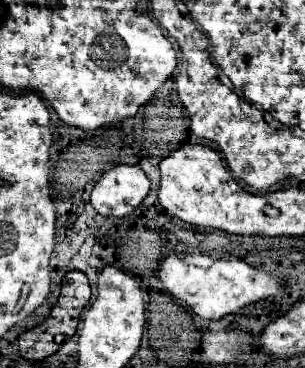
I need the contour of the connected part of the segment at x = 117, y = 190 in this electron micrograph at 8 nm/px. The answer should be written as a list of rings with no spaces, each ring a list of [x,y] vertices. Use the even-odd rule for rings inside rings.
[[[118,164],[94,186],[90,202],[102,216],[124,218],[146,198],[150,180],[138,166]]]

